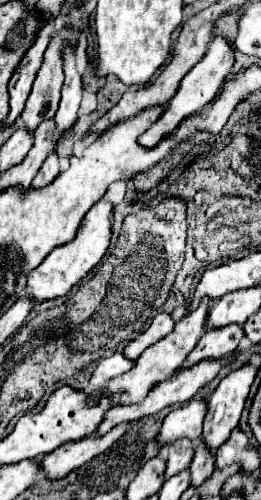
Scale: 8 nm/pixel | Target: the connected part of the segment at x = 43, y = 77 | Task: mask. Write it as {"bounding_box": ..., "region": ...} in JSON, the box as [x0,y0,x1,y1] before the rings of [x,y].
{"bounding_box":[19,26,79,130],"region":[[[77,26],[73,30],[59,30],[51,38],[49,48],[45,50],[43,64],[33,82],[33,90],[19,118],[23,126],[29,126],[29,130],[35,130],[39,122],[45,120],[45,114],[57,112],[57,106],[61,100],[61,88],[63,88],[63,60],[59,50],[65,40],[77,42],[77,38],[79,38]]]}

